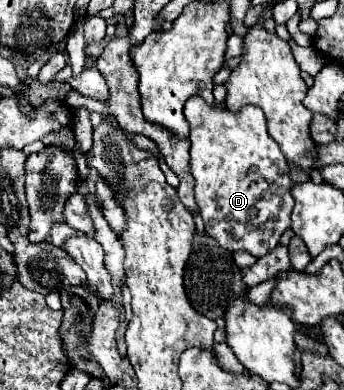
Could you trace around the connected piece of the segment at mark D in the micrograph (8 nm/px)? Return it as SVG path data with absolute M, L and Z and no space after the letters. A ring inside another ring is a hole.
M193 96L185 104L185 118L191 128L191 174L195 178L195 200L199 206L199 214L205 222L207 234L229 252L249 252L255 258L269 254L283 236L285 230L291 228L291 180L289 180L289 164L279 152L275 140L271 140L267 132L267 120L261 108L247 106L237 116L219 106L207 106L203 98Z

